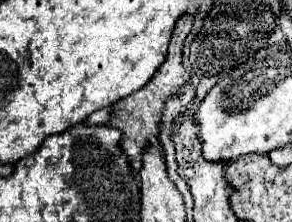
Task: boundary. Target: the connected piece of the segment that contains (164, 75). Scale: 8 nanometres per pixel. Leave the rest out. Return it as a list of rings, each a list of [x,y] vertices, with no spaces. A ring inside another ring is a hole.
[[[182,16],[176,22],[174,36],[170,40],[166,60],[156,70],[156,74],[150,78],[150,82],[146,86],[142,86],[138,92],[134,92],[132,96],[126,96],[126,98],[122,98],[120,102],[114,104],[114,116],[110,118],[108,126],[114,126],[114,128],[122,130],[122,148],[126,150],[126,154],[128,154],[130,164],[132,164],[134,170],[140,170],[140,166],[142,166],[142,152],[150,144],[150,140],[154,140],[150,136],[158,136],[158,132],[160,132],[158,126],[160,126],[162,106],[164,106],[166,98],[172,96],[172,94],[176,94],[182,84],[190,82],[190,74],[184,70],[182,58],[180,58],[182,56],[182,42],[184,42],[186,34],[190,32],[190,28],[192,28],[192,16]]]

